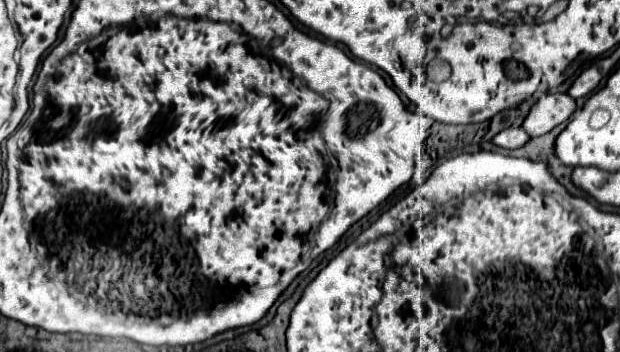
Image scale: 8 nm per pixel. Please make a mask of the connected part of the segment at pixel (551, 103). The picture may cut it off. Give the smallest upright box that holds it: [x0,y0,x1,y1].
[522,94,576,138]

